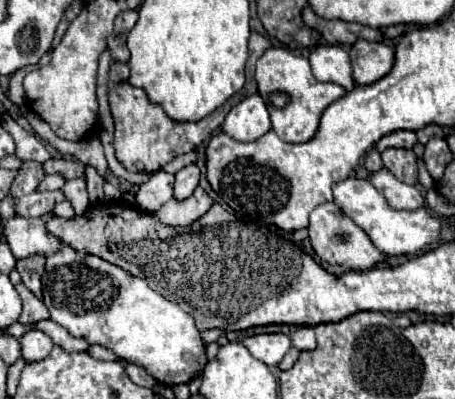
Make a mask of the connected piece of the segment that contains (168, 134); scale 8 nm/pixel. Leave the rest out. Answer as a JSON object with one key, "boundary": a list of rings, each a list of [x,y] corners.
{"boundary":[[[253,33],[249,39],[249,59],[245,65],[245,87],[235,93],[223,107],[215,109],[211,115],[207,115],[201,121],[191,123],[177,123],[171,121],[163,109],[159,105],[149,103],[147,95],[143,89],[133,87],[129,83],[129,67],[127,63],[111,63],[109,69],[109,103],[111,103],[111,115],[115,119],[115,155],[119,159],[119,163],[127,169],[127,171],[135,171],[135,173],[155,173],[159,171],[165,163],[169,163],[173,157],[183,155],[187,151],[193,151],[195,147],[199,147],[205,139],[209,139],[221,125],[225,115],[229,113],[231,107],[235,107],[237,103],[241,103],[247,95],[257,93],[257,81],[255,81],[255,63],[257,59],[265,53],[265,49],[269,49],[271,43],[263,37]]]}

